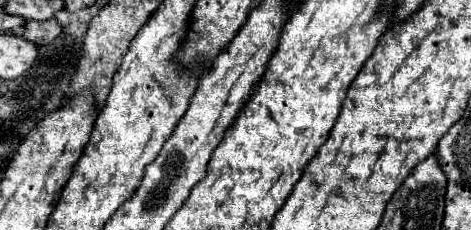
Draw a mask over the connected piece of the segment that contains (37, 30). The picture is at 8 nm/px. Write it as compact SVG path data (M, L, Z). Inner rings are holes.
M51 19L51 21L27 21L23 29L23 37L35 45L49 45L63 33L63 27Z

